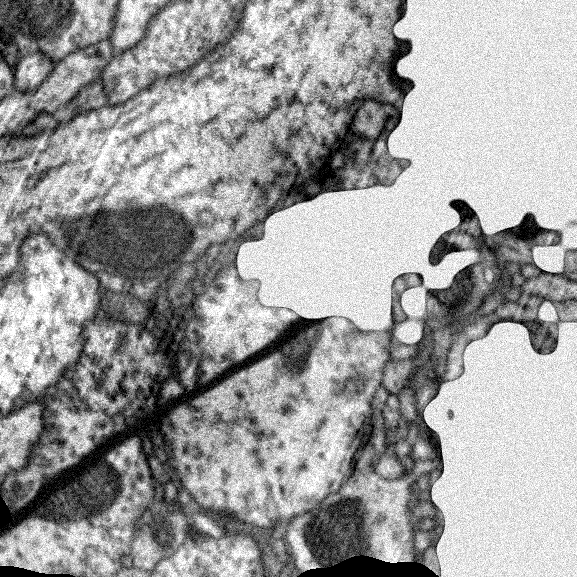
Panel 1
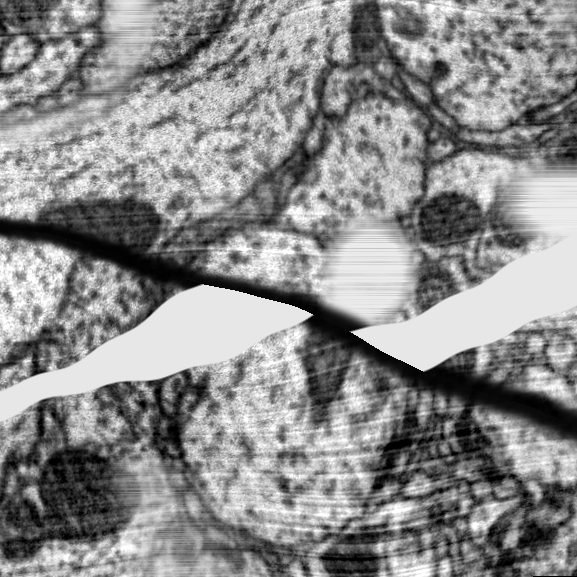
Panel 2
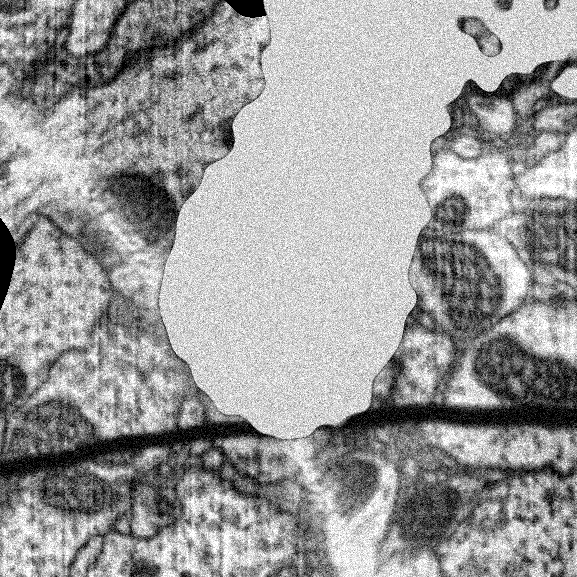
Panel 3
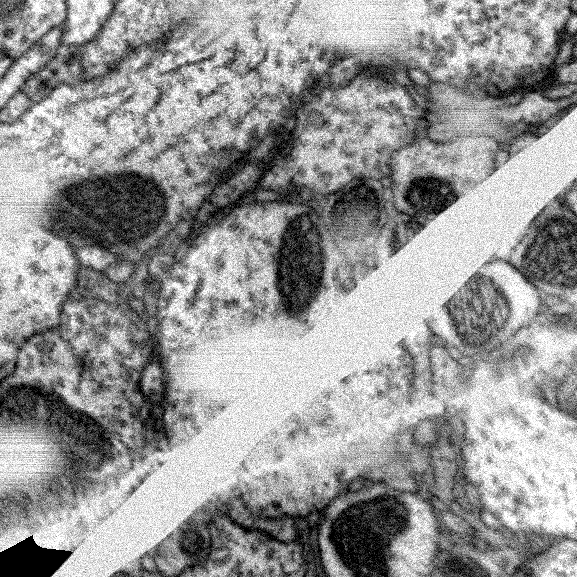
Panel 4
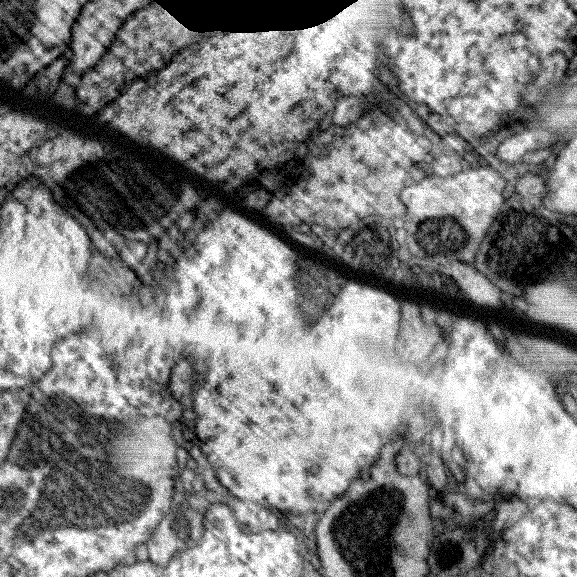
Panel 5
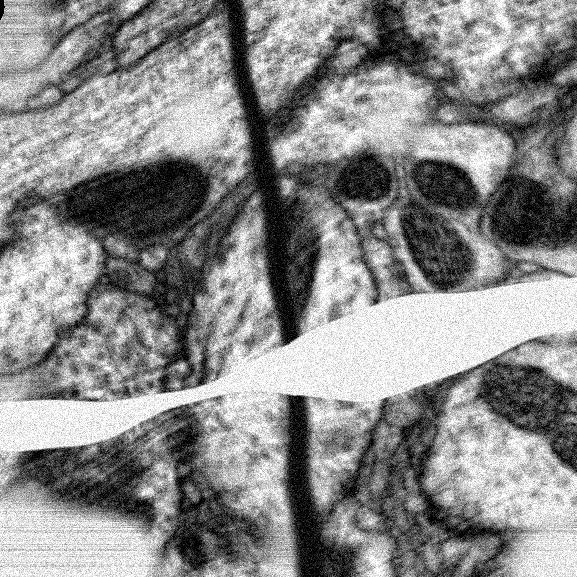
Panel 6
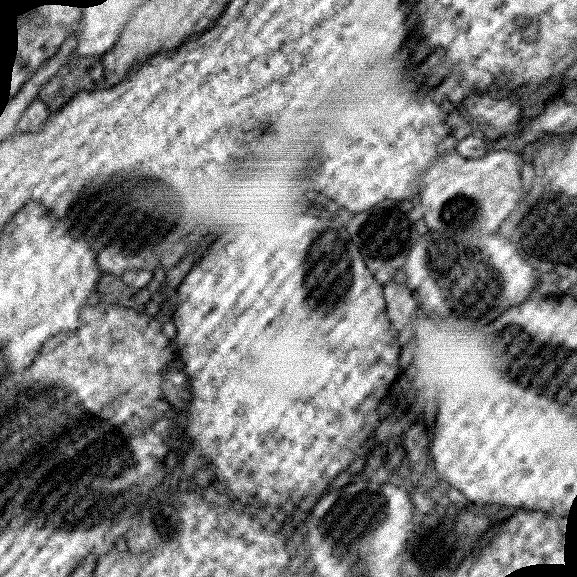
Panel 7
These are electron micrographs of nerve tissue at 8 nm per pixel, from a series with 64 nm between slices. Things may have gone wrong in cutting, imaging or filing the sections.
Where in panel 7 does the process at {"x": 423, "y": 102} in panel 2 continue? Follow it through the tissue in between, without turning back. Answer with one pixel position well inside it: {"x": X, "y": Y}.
{"x": 503, "y": 116}

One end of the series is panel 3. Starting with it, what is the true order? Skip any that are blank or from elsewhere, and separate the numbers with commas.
3, 7, 4, 5, 6, 1, 2

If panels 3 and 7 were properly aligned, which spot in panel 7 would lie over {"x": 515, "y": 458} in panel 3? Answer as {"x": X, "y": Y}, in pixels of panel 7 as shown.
{"x": 525, "y": 496}

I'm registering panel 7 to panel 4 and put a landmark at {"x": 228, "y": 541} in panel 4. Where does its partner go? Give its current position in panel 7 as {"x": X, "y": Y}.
{"x": 201, "y": 525}

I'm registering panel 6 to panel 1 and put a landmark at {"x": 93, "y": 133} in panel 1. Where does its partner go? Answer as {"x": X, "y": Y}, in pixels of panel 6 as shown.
{"x": 100, "y": 101}

